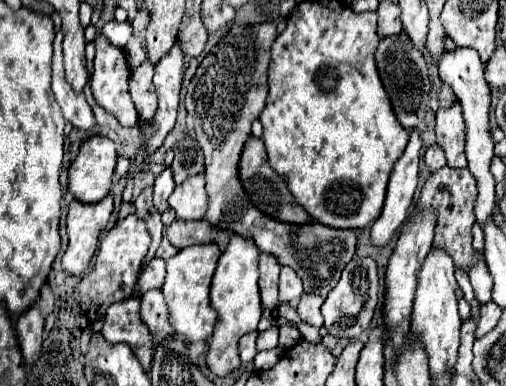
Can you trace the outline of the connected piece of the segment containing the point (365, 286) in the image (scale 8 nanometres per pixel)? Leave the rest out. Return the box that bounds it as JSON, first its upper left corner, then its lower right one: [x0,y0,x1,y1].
[322,257,380,339]

